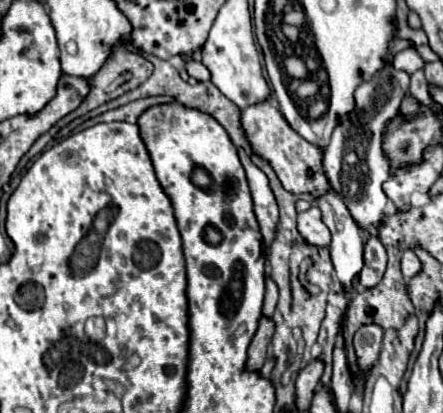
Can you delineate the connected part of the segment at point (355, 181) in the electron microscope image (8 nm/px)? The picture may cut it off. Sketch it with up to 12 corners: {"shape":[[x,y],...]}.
{"shape":[[391,64],[355,90],[323,168],[361,228],[385,218],[387,122],[409,92]]}

